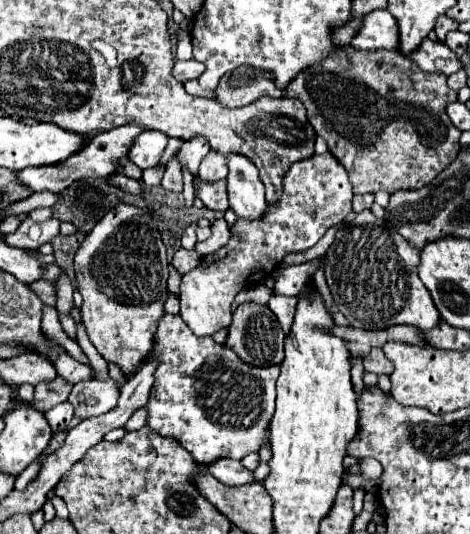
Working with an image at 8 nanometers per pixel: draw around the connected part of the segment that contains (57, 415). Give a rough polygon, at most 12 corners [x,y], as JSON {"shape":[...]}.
{"shape":[[69,402],[45,412],[53,432],[61,432],[73,418]]}

